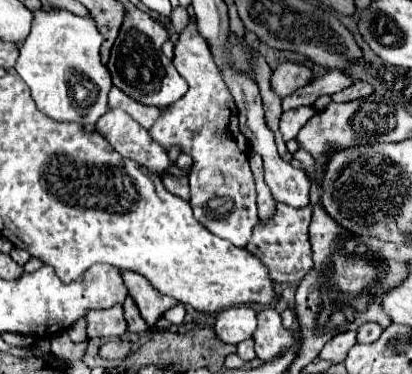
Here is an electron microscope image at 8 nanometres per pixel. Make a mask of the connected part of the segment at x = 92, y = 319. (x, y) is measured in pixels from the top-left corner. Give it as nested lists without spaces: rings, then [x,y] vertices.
[[[121,305],[105,311],[93,311],[85,319],[89,337],[121,337],[127,333],[127,321],[123,317]]]

